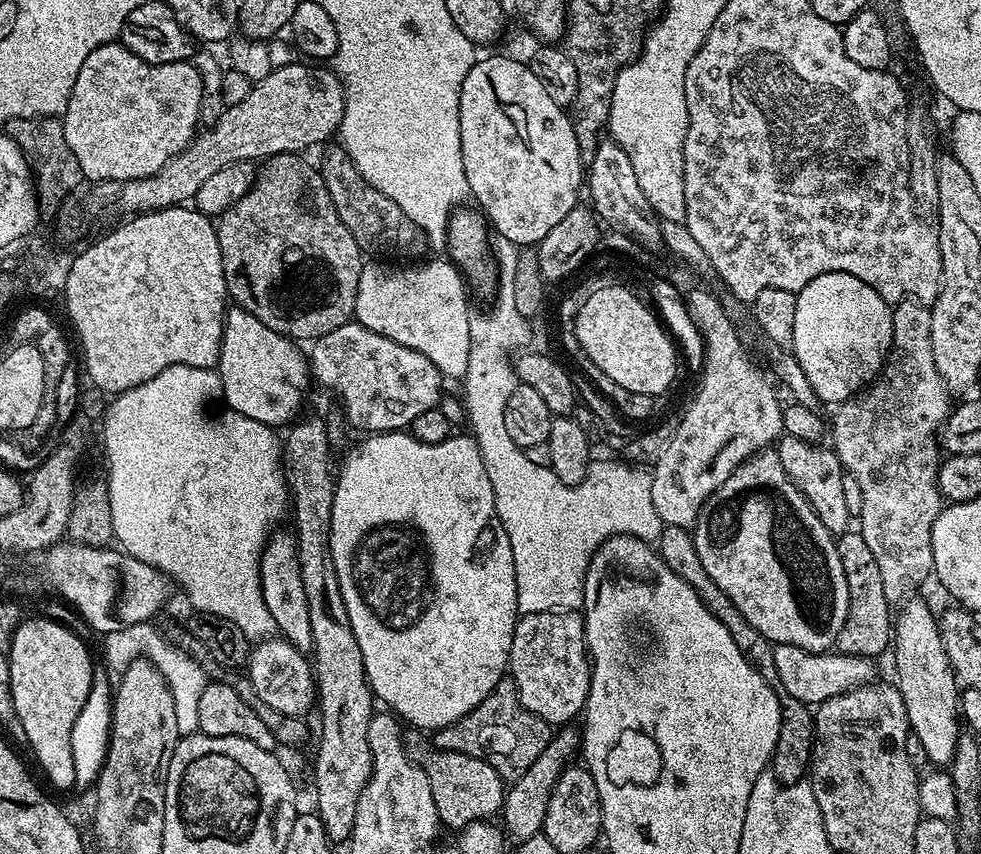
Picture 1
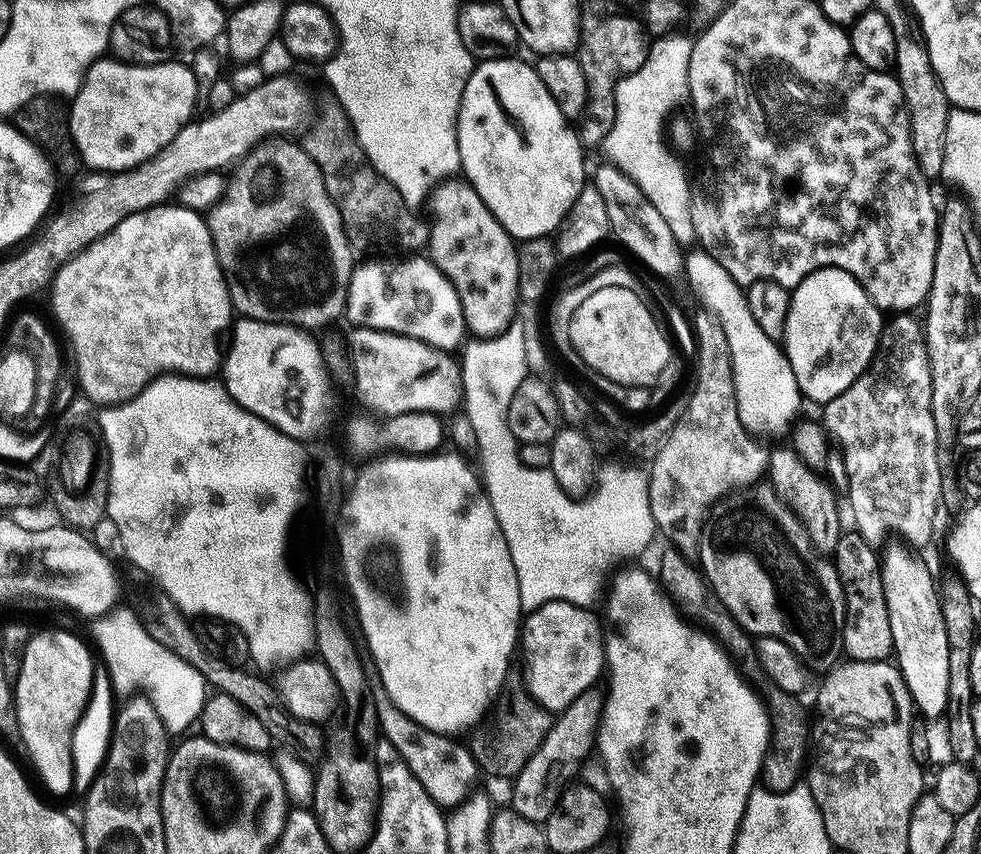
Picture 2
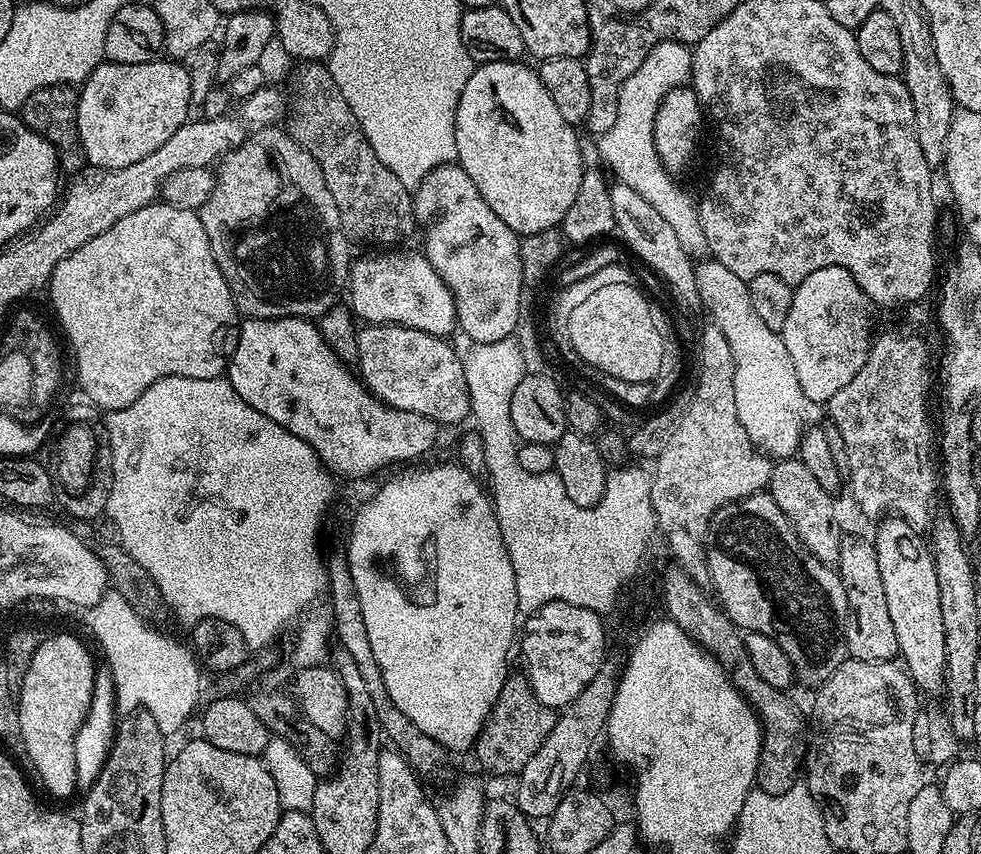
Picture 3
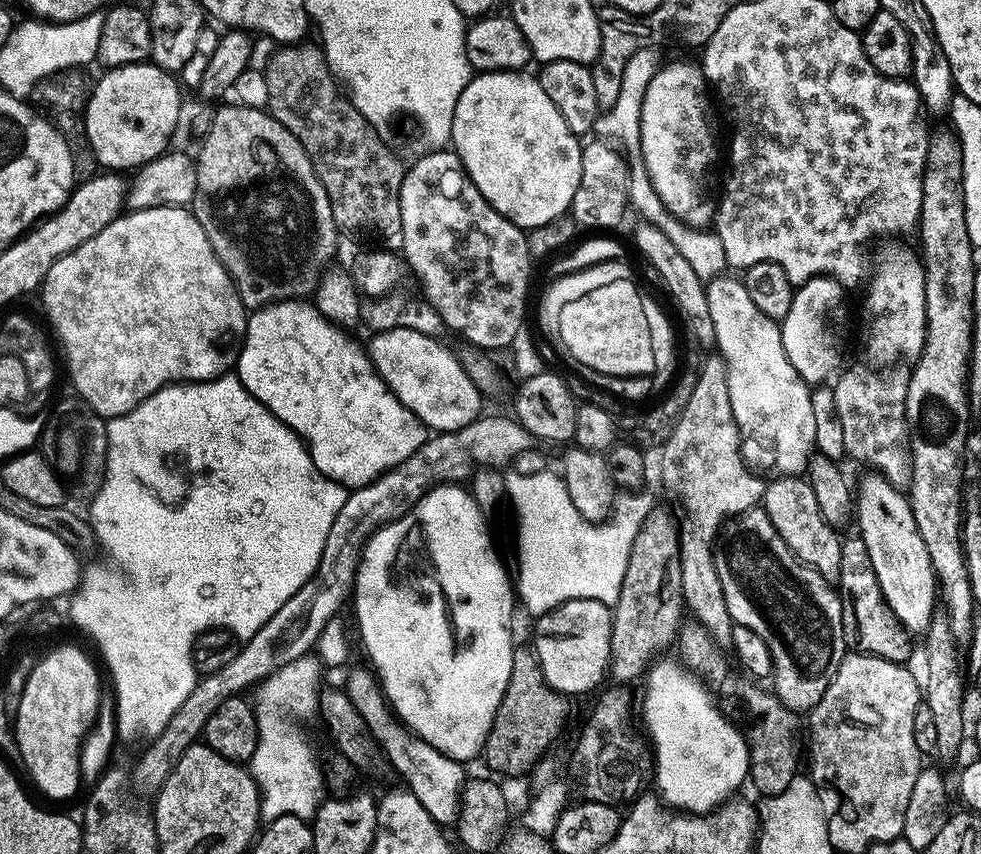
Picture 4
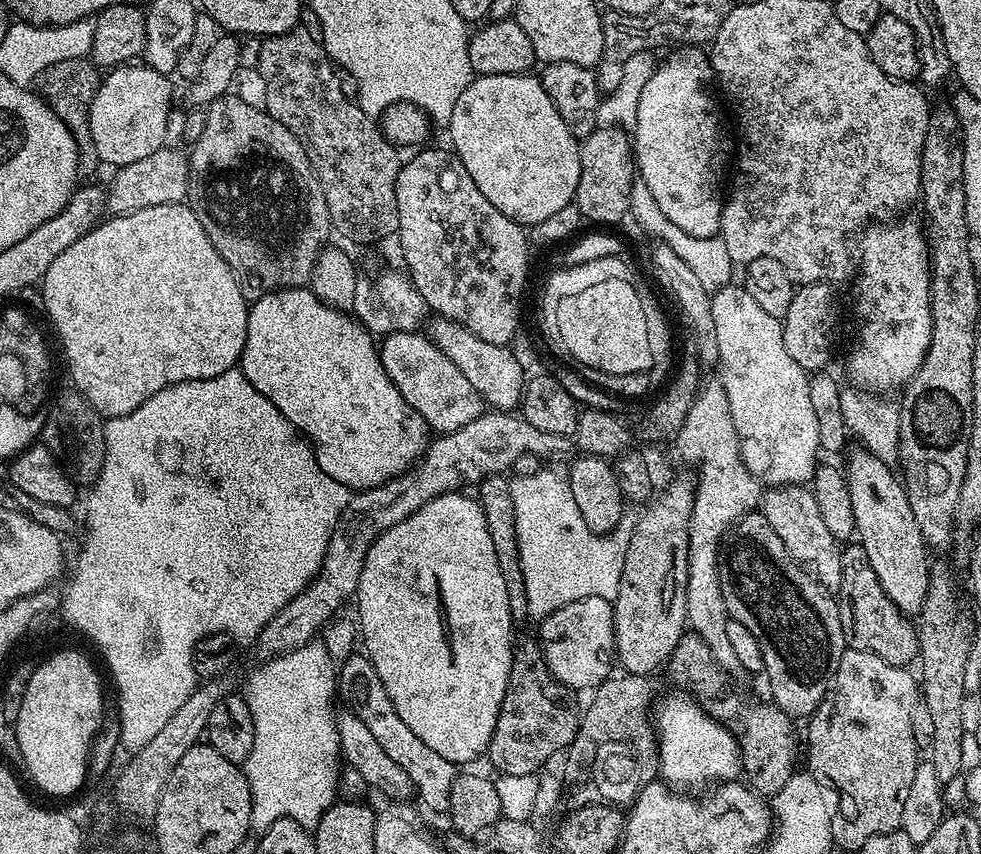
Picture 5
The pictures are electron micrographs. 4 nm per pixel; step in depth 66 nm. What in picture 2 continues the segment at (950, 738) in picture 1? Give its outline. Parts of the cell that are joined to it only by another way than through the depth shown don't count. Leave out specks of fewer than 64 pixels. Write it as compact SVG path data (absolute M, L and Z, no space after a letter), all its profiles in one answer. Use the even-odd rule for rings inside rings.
M899 546L883 559L884 593L886 610L890 614L890 634L894 663L906 682L908 692L917 713L924 716L943 717L948 711L948 691L950 690L950 646L946 638L946 622L940 613L938 584L932 581L932 572L914 556L910 556L905 547Z

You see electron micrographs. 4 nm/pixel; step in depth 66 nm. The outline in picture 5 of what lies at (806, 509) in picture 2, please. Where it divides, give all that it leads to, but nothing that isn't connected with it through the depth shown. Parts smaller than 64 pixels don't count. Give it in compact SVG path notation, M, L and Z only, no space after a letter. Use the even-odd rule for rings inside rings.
M785 484L771 489L772 493L762 500L762 511L766 522L770 522L774 534L782 538L782 546L796 559L797 564L826 590L839 589L844 573L845 557L840 556L841 545L830 534L818 514L818 502L814 502L811 487Z

